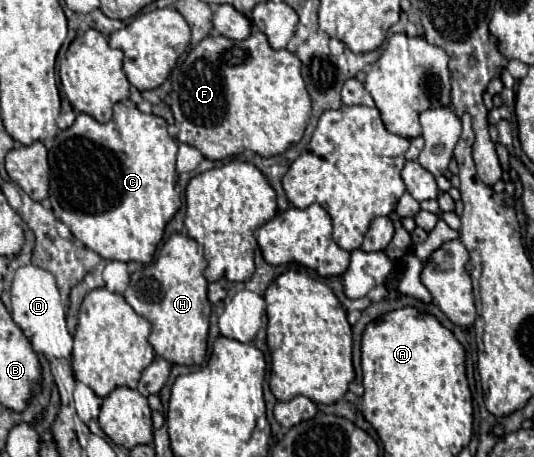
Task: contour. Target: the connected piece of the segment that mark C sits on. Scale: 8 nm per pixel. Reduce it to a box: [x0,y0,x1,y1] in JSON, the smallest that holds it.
[48,102,180,264]

